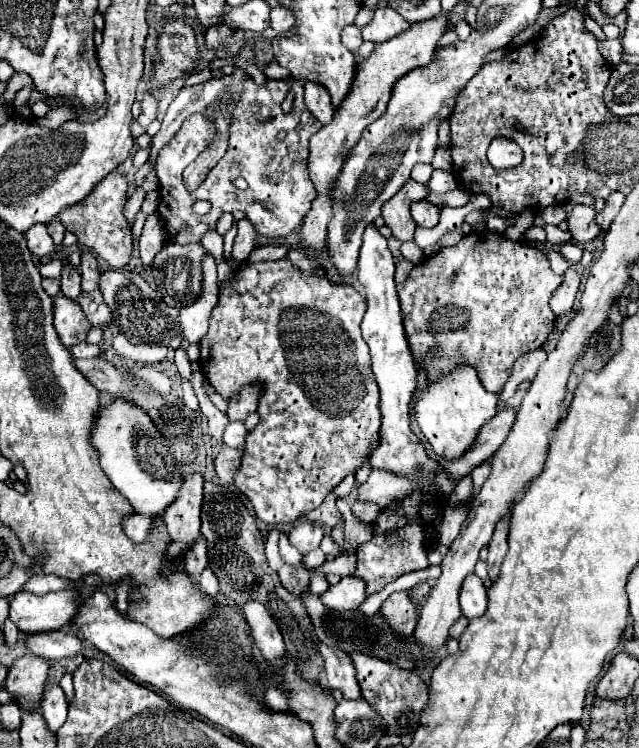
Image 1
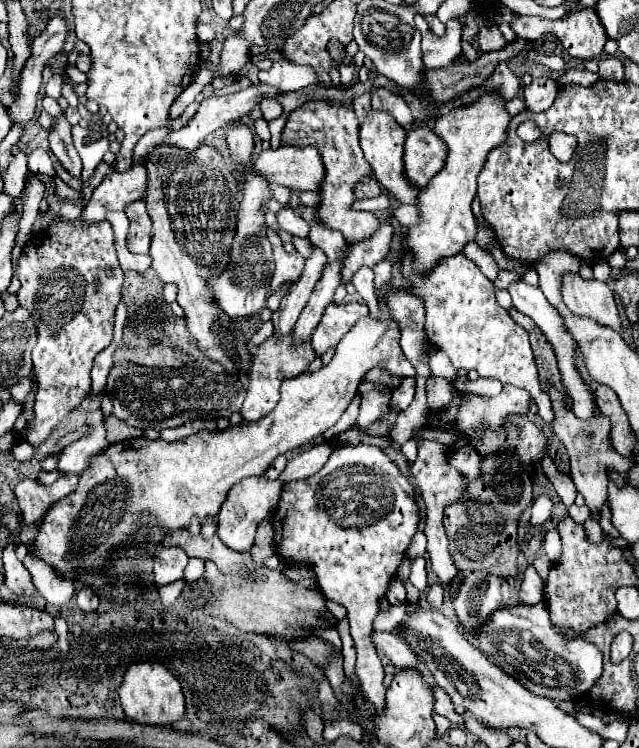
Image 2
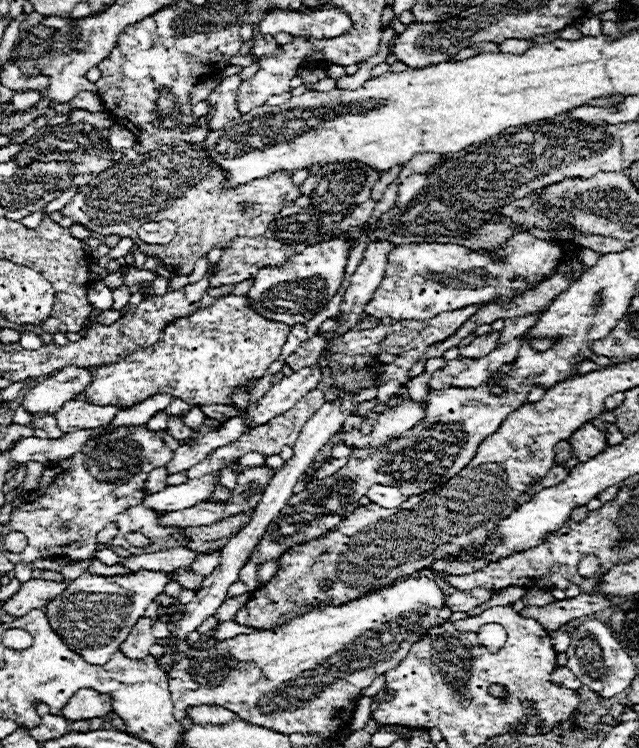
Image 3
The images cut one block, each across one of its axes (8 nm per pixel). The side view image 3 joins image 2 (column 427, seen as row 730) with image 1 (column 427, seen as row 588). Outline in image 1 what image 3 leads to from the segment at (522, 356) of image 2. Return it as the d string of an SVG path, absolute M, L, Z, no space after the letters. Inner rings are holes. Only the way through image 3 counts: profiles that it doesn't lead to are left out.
M460 364L450 374L442 374L434 382L426 382L426 388L414 404L414 416L420 432L438 456L458 458L468 450L468 446L472 446L480 426L496 414L496 408L498 396L484 390L476 370L470 364Z

